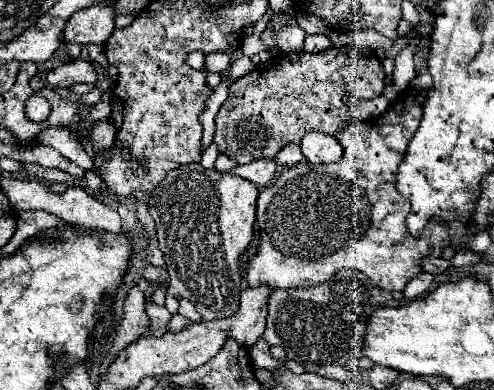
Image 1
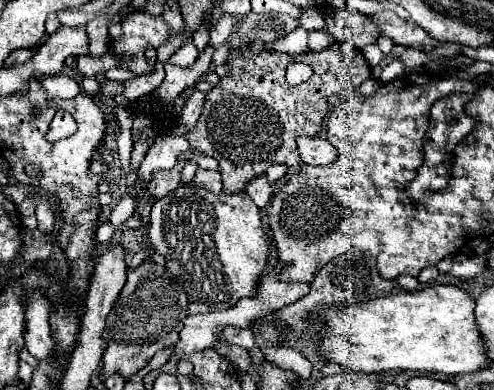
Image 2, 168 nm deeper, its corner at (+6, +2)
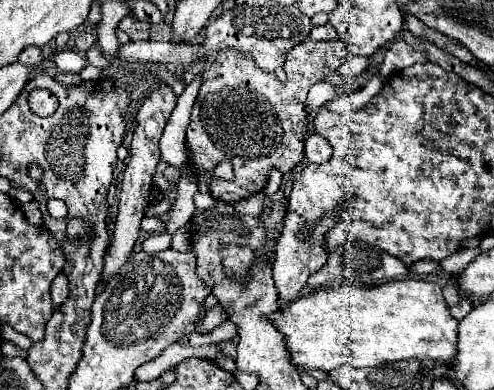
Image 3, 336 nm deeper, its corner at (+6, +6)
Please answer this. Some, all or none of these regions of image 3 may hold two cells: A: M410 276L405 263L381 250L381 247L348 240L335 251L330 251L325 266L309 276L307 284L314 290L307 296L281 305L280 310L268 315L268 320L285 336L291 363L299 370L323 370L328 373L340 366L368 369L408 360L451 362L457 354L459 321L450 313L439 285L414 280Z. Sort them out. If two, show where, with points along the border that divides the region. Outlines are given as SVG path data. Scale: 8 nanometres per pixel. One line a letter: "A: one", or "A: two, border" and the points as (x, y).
A: two, border (409, 278), (390, 279), (372, 286), (359, 286), (345, 282), (336, 287), (314, 289)

